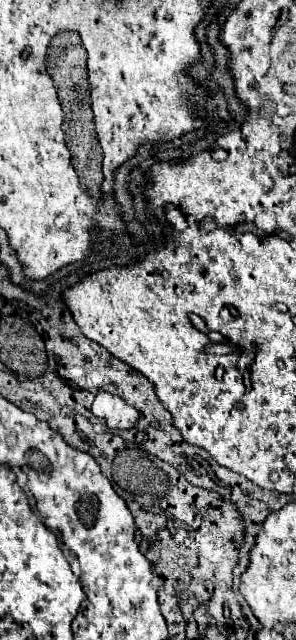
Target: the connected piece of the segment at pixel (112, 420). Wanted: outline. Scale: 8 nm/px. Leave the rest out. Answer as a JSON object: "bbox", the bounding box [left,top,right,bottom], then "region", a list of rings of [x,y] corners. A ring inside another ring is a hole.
{"bbox":[91,390,139,430],"region":[[[105,390],[97,392],[91,412],[93,416],[105,420],[105,424],[113,430],[129,430],[139,420],[139,412],[131,404]]]}

